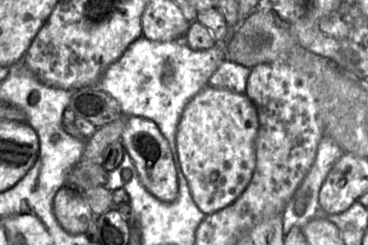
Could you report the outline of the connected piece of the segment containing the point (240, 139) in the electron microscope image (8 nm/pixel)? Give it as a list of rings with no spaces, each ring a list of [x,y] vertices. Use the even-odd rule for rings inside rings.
[[[207,85],[185,106],[176,134],[179,164],[195,204],[206,215],[232,204],[251,181],[258,127],[257,109],[246,94]]]

